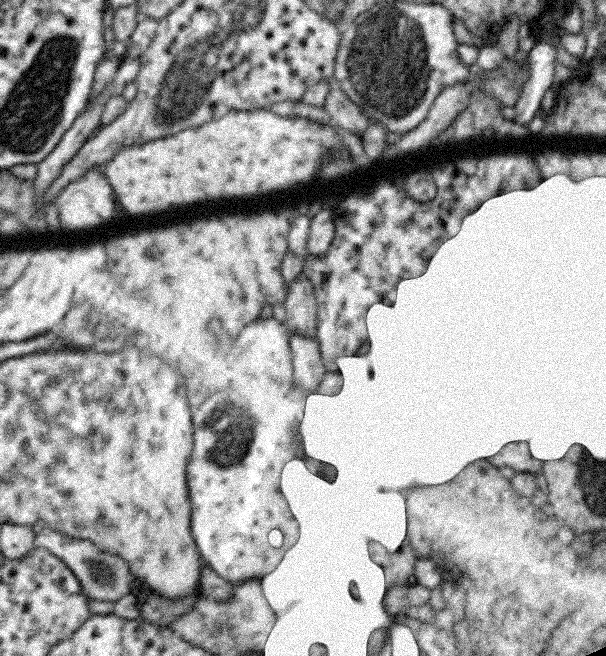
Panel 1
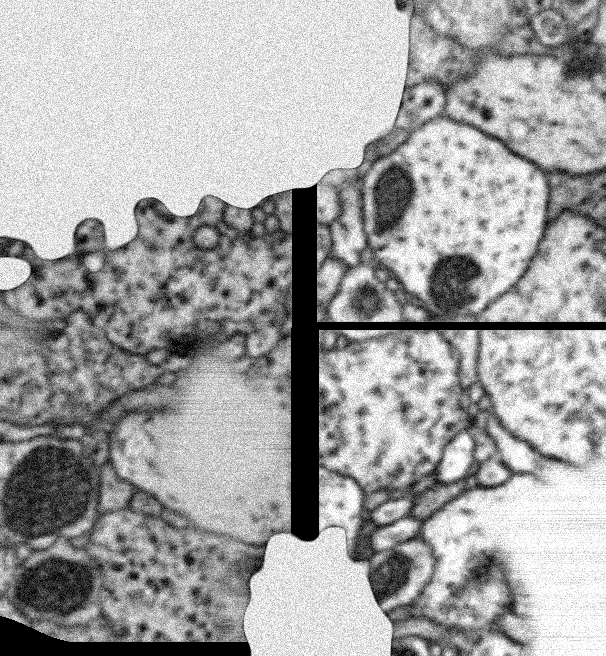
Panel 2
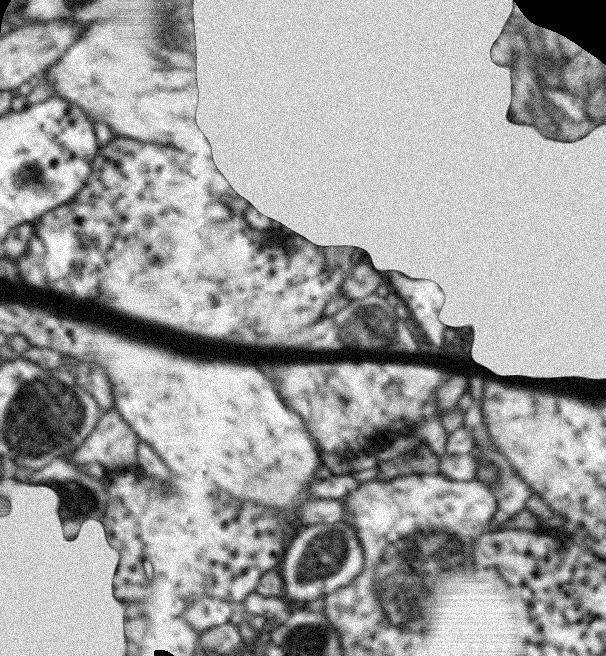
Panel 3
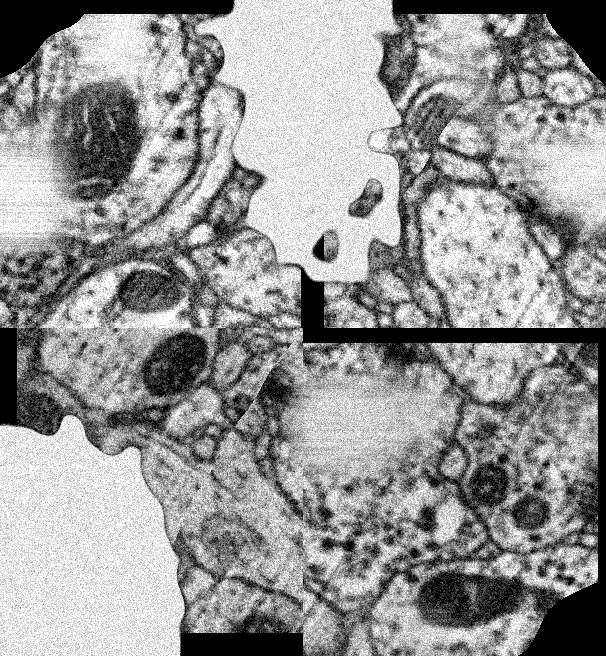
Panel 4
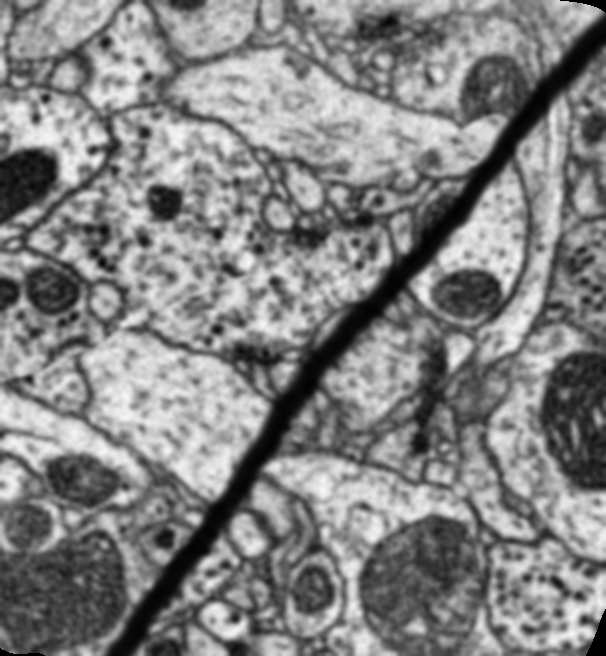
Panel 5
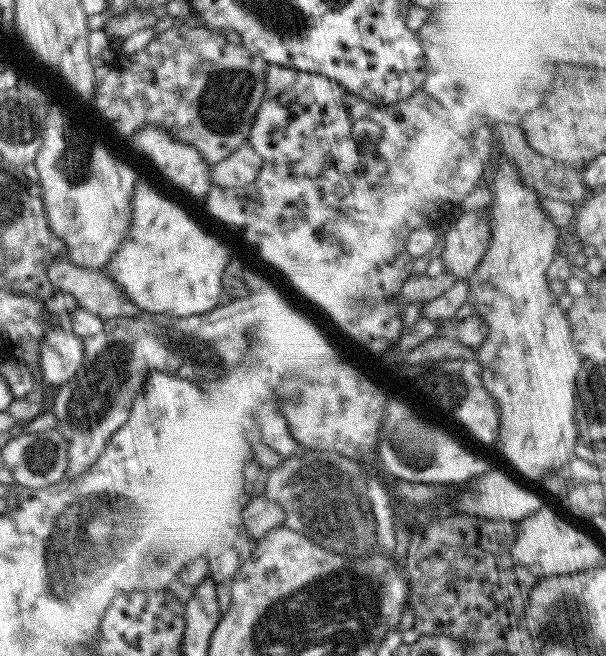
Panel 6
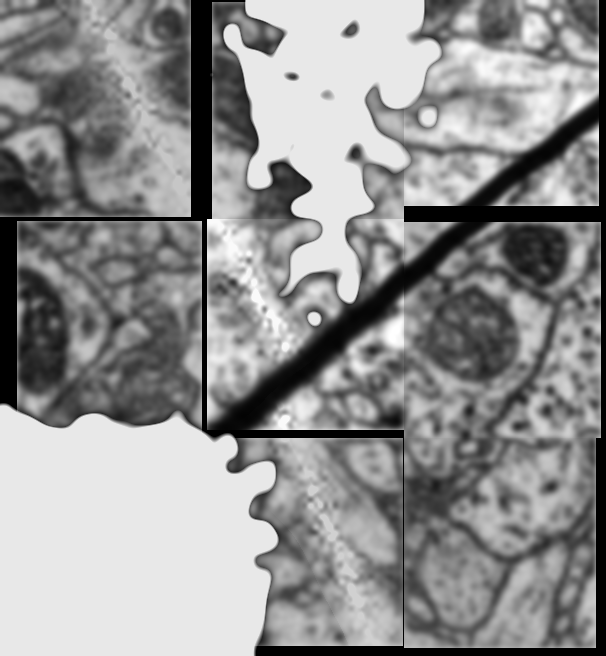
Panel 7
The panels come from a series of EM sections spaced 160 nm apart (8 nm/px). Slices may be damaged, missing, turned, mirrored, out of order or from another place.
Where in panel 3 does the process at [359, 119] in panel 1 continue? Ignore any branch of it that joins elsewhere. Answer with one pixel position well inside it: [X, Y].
[112, 444]

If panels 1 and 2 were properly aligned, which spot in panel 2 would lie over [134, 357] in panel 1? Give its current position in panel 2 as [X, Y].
[490, 397]

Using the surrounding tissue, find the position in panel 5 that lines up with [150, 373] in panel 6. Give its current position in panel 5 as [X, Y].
[278, 469]

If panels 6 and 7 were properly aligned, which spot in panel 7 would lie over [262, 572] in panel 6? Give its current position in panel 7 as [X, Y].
[91, 300]

